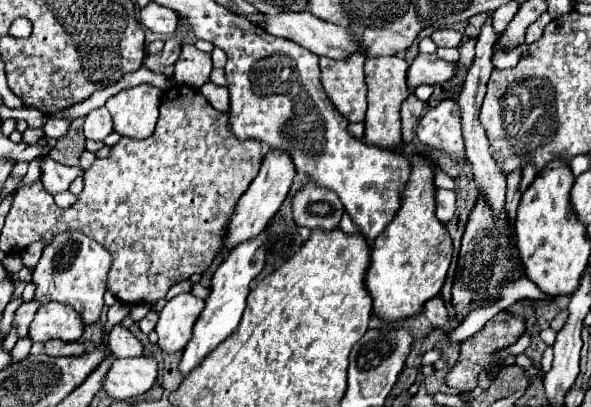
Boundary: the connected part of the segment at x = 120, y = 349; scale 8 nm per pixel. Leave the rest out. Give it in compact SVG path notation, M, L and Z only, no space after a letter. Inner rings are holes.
M120 324L110 330L108 348L112 350L112 354L116 358L132 358L132 356L142 356L144 354L142 342L130 330L122 328Z

